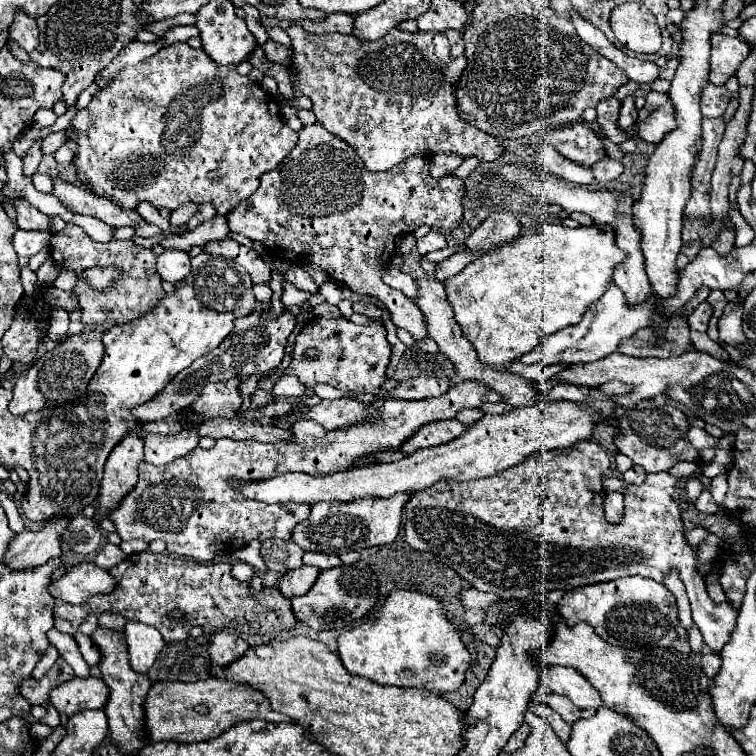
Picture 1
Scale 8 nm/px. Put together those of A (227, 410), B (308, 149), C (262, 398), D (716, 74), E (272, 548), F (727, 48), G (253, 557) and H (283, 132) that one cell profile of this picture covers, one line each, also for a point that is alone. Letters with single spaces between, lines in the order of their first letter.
A
B
C
D F
E
G
H

